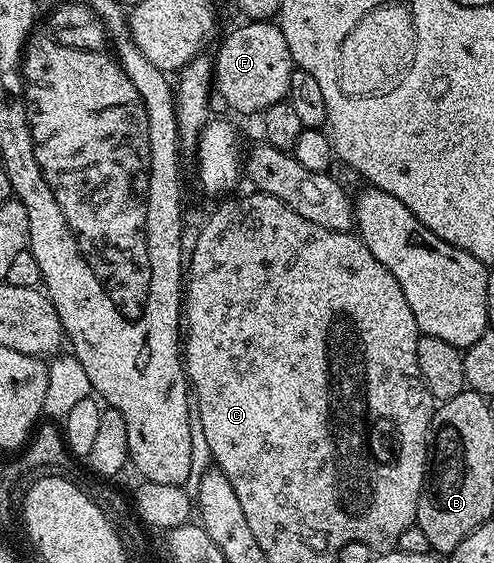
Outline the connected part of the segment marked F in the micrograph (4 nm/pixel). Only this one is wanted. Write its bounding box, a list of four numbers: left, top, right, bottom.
[213,22,293,114]

